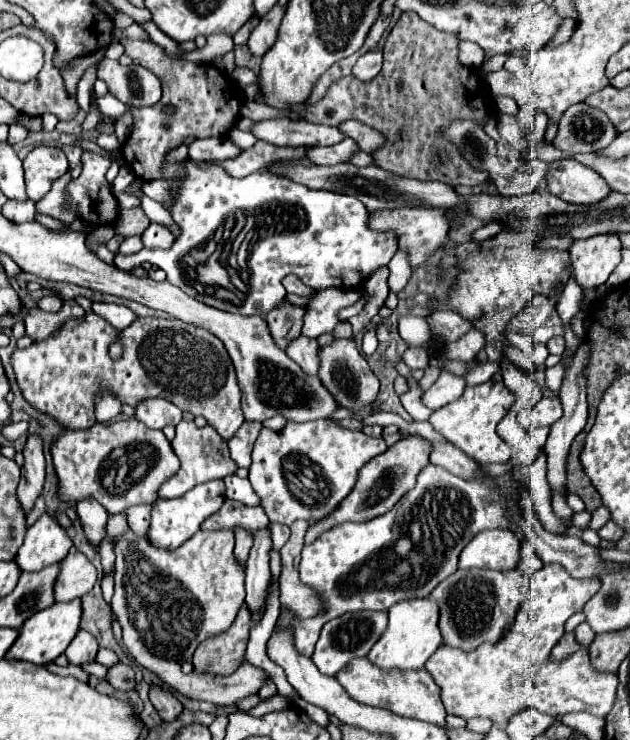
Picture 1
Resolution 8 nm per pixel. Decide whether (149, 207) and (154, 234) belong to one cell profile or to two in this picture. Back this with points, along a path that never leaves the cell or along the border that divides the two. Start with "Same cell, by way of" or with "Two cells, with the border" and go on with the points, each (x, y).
Two cells, with the border (151, 223), (156, 222), (156, 224), (164, 225), (165, 227), (167, 227), (167, 229), (170, 229), (170, 231), (174, 235), (174, 241)

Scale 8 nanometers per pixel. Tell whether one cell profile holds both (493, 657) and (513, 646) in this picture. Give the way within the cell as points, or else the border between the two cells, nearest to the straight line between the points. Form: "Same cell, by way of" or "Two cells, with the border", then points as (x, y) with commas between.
Same cell, by way of (505, 644)

